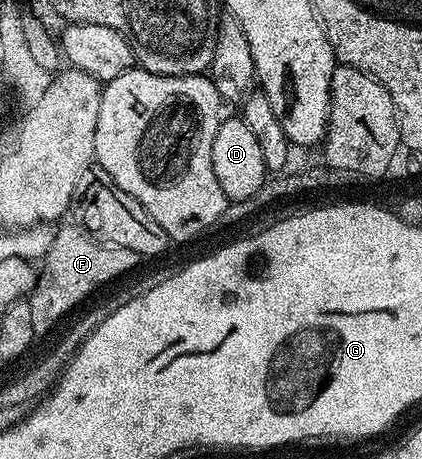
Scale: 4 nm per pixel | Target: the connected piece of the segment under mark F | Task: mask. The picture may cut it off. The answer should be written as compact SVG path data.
M77 224L61 226L55 229L52 248L48 248L46 257L41 259L34 289L28 295L32 308L32 328L38 336L48 333L73 306L80 305L93 290L108 285L113 278L128 273L140 262L140 256L132 252L132 248L108 246L87 234Z

